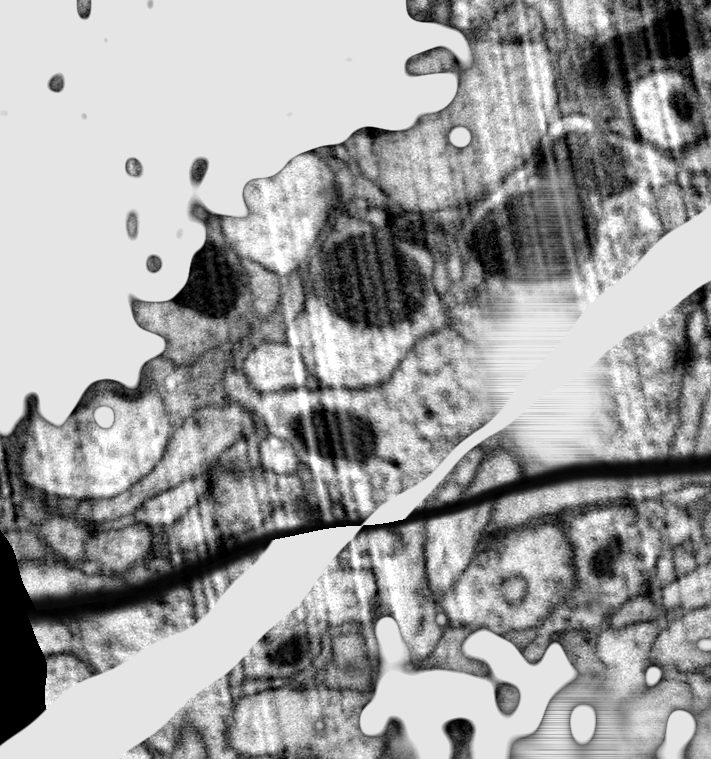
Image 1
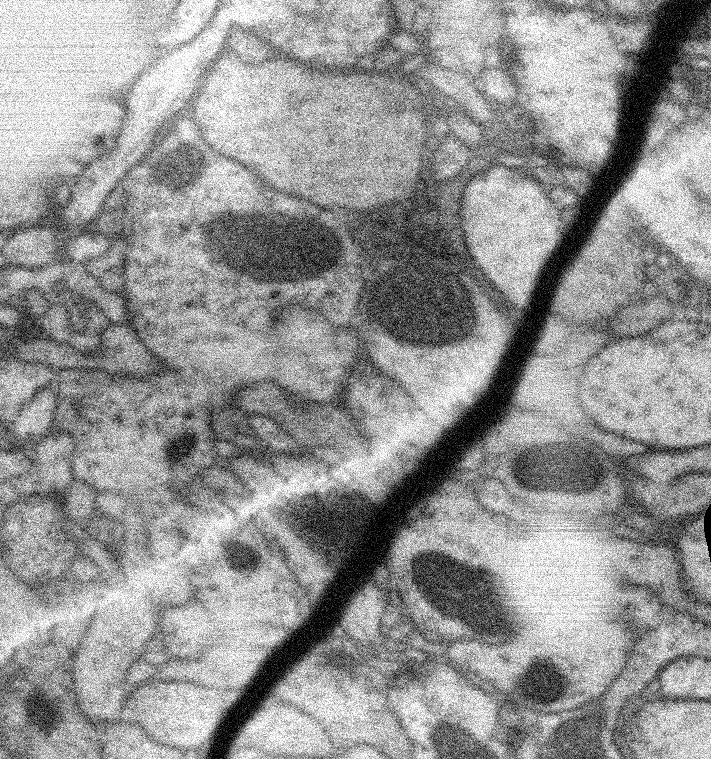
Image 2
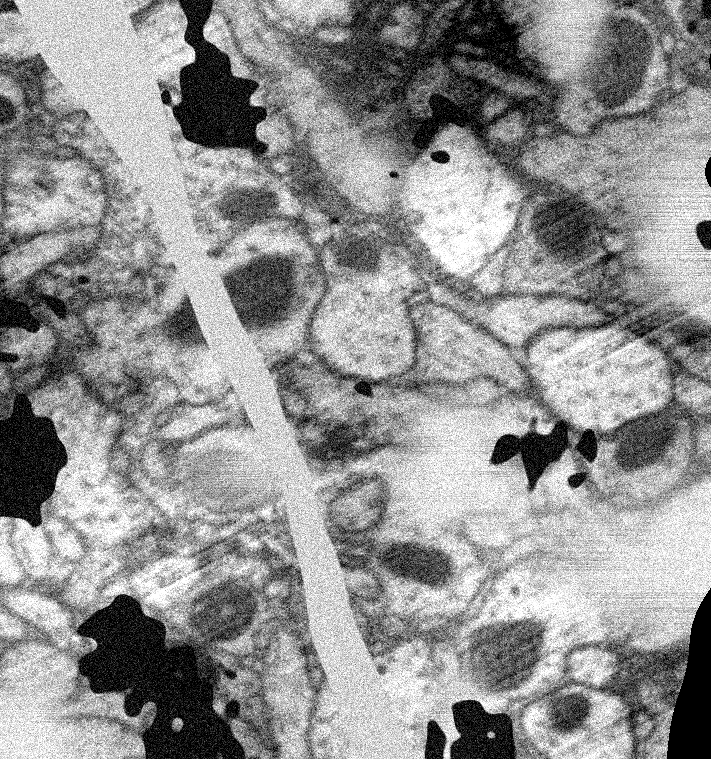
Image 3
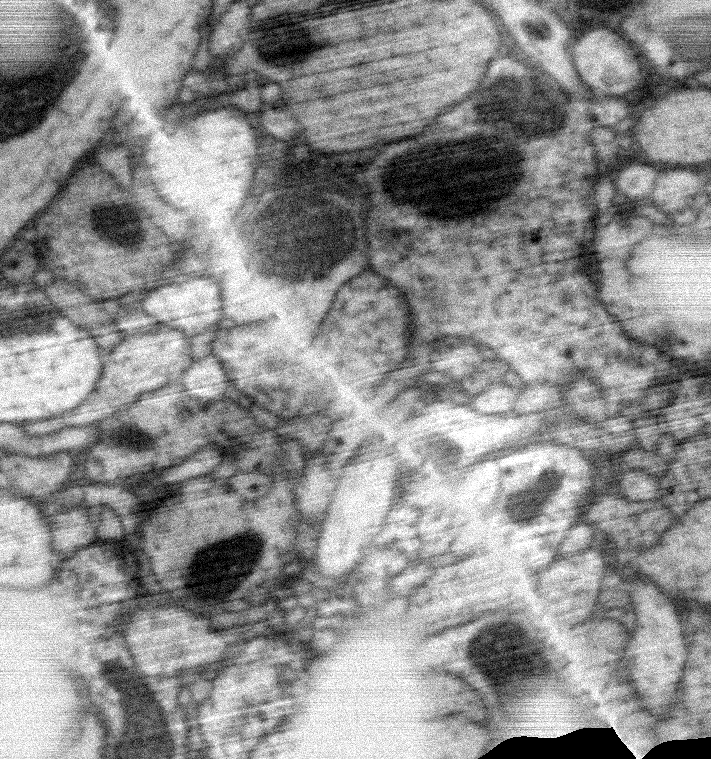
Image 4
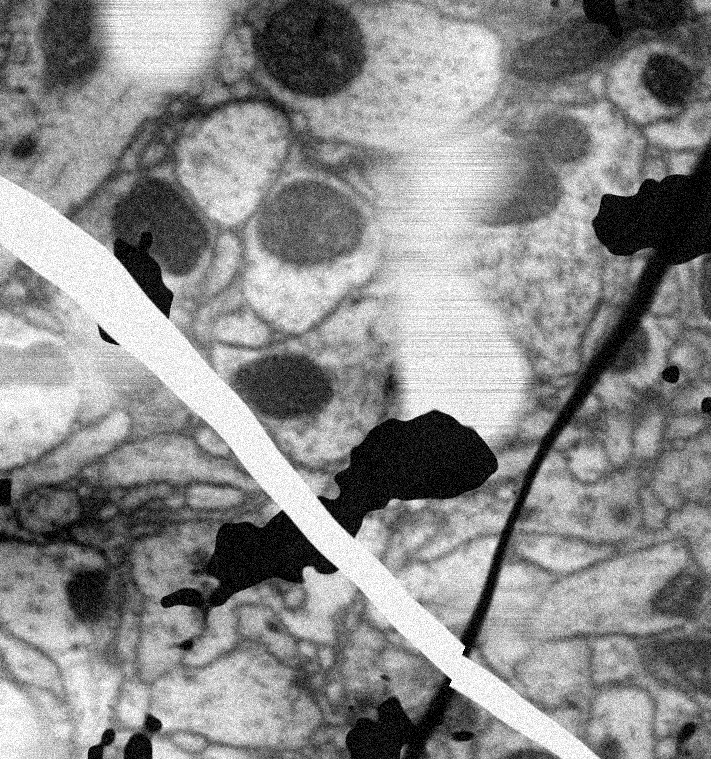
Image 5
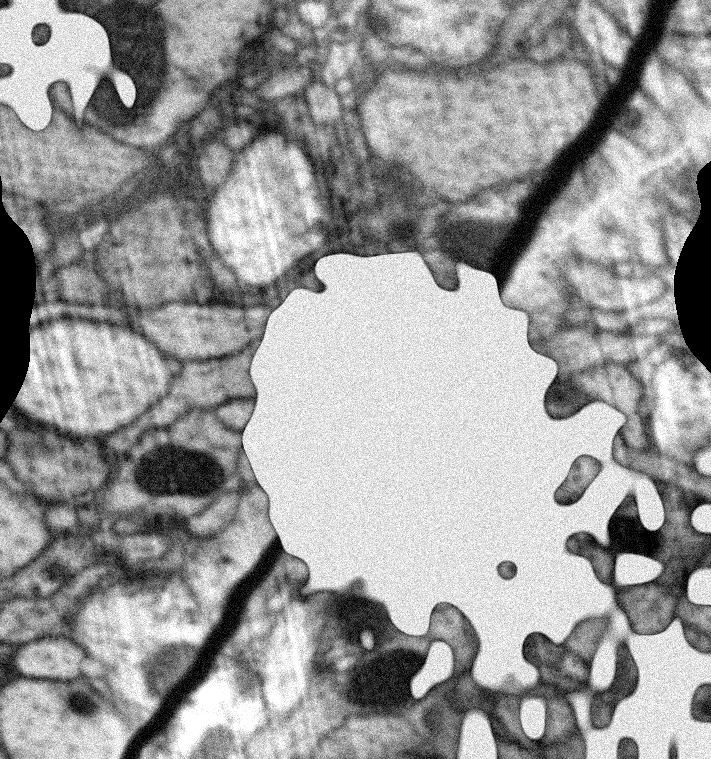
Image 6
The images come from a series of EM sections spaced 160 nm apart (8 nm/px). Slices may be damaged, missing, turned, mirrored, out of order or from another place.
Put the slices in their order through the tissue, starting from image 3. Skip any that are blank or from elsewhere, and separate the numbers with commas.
3, 6, 2, 4, 1, 5

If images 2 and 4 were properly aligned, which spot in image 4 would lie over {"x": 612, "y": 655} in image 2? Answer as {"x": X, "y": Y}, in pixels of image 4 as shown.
{"x": 99, "y": 622}

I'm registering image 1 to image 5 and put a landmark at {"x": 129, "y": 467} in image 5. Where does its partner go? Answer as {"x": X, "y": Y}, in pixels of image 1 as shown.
{"x": 208, "y": 488}

